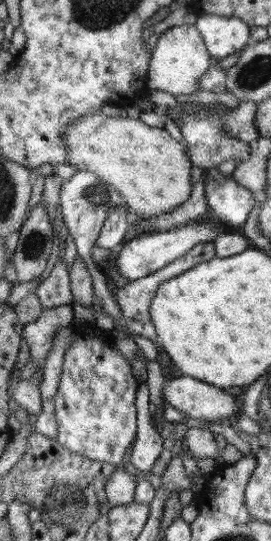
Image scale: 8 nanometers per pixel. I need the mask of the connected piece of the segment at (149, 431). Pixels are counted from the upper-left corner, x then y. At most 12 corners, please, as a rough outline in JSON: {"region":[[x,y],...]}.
{"region":[[147,382],[139,384],[137,434],[127,459],[150,473],[164,439],[150,425]]}

